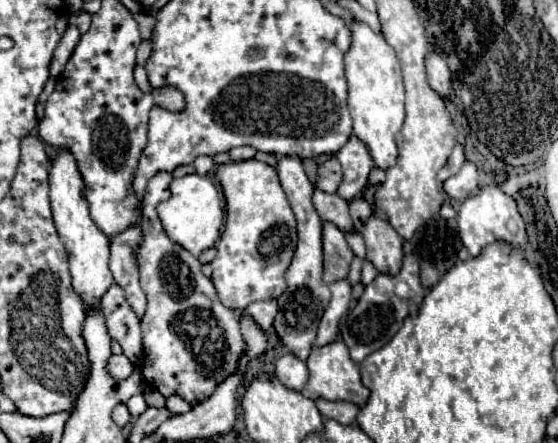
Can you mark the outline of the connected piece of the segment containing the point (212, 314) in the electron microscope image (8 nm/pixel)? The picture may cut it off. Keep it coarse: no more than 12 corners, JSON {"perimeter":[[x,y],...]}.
{"perimeter":[[142,199],[142,375],[208,399],[246,353],[240,317]]}

